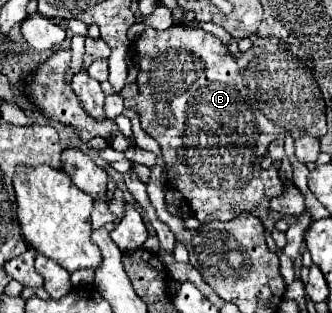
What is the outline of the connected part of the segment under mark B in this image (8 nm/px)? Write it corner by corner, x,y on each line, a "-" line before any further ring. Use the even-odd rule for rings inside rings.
173,25
165,31
157,31
157,29
145,29
139,39
133,43
133,51
137,53
137,63
139,63
139,77
137,77
137,83
139,83
139,93
135,97
131,97
131,101
127,101
127,105
139,113
141,117
141,127
145,133
149,133
161,147
161,153
163,153
163,159
165,159
165,167
167,167
167,181
173,189
177,189
185,199
187,203
191,205
193,213
197,219
201,219
203,223
205,221
229,221
241,213
251,213
255,217
259,217
263,223
265,223
265,237
267,237
267,245
271,251
275,251
279,255
279,261
281,261
281,275
285,279
285,283
293,283
295,279
295,269
291,265
291,259
281,251
277,249
277,245
273,243
271,239
271,231
273,231
273,225
279,221
279,219
285,219
283,215
277,215
269,209
269,199
283,193
283,181
279,177
279,167
281,167
281,161
275,161
269,169
263,169
259,163
261,159
267,155
267,147
279,139
279,131
283,131
283,123
279,123
279,103
283,103
285,99
289,99
291,103
291,97
289,97
289,87
287,85
275,85
275,93
261,93
261,85
241,85
241,71
227,71
227,47
221,39
213,37
209,41
209,33
201,31
201,29
189,29
184,25

